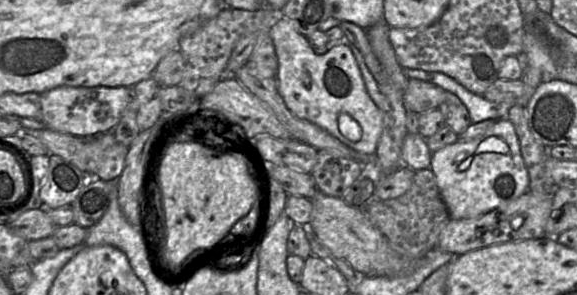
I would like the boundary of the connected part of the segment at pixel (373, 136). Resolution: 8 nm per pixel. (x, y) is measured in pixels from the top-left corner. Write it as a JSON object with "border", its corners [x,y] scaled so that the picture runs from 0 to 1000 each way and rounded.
{"border":[[[496,61],[471,92],[468,119],[482,197],[480,292],[497,366],[513,397],[556,431],[624,522],[648,532],[664,441],[664,380],[640,325],[607,159],[591,149],[562,186],[549,186],[534,129],[515,108],[508,75]]]}

